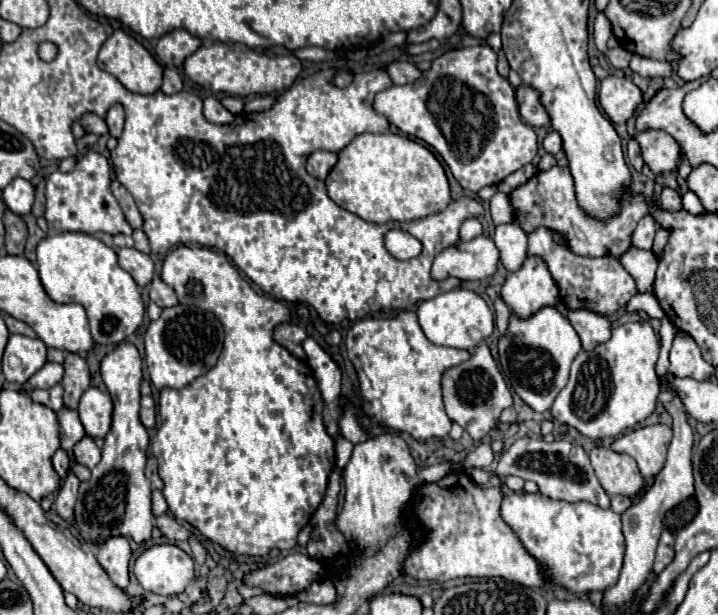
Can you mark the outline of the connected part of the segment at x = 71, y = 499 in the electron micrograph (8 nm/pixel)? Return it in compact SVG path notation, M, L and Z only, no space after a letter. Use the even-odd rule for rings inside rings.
M70 473L66 483L62 485L62 489L58 491L56 499L54 499L54 509L56 513L66 519L68 523L74 523L74 503L76 503L76 493L78 493L78 485L80 481Z

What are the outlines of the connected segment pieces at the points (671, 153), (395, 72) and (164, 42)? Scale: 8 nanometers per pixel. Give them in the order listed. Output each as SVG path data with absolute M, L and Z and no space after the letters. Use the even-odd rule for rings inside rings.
M648 129L648 131L636 133L634 139L640 145L644 163L656 175L676 169L676 165L678 165L678 161L682 157L682 149L668 133L656 131L656 129Z
M394 61L386 67L386 73L390 75L392 83L394 85L406 85L406 83L412 83L420 77L420 71L408 63L408 61Z
M176 29L176 31L170 31L168 35L164 35L164 37L158 39L156 55L160 57L160 61L164 63L164 67L180 69L182 63L184 63L184 59L188 55L192 55L198 47L200 47L200 39L198 37L190 35L184 29Z

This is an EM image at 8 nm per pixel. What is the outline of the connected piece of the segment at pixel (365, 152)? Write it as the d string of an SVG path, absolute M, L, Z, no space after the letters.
M362 133L348 147L338 153L338 163L326 177L326 187L330 199L348 209L350 213L362 217L370 223L388 223L388 221L416 221L434 213L444 211L450 203L450 185L444 173L444 167L424 145L396 135L396 133Z

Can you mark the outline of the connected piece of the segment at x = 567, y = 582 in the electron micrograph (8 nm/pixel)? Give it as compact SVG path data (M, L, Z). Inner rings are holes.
M508 493L502 499L500 515L506 521L506 525L516 533L516 537L522 541L524 549L540 563L542 575L552 585L570 591L570 593L592 593L592 591L604 591L612 585L616 585L622 559L624 559L624 535L622 535L622 523L620 515L612 509L596 507L588 501L558 501L548 499L540 493Z

